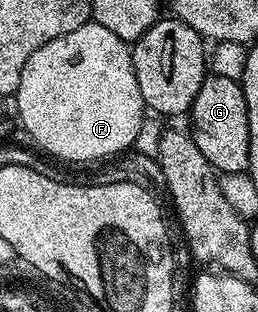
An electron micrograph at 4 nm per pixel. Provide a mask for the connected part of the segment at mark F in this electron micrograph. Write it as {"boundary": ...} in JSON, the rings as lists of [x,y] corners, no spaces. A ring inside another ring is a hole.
{"boundary":[[[93,22],[80,26],[80,30],[72,30],[72,34],[52,38],[52,42],[40,46],[40,50],[36,50],[36,54],[24,62],[17,100],[18,116],[27,134],[43,148],[42,152],[47,157],[58,162],[102,162],[105,156],[124,151],[142,128],[144,105],[134,73],[131,45],[116,38],[112,30],[104,30],[104,26]]]}

